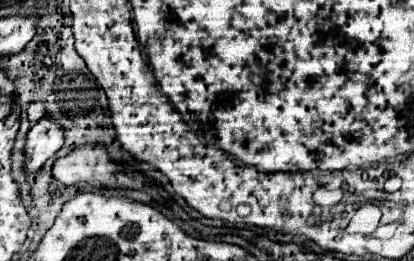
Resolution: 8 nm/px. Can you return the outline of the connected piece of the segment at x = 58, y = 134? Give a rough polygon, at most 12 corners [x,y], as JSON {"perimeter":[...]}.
{"perimeter":[[41,118],[27,134],[25,168],[37,172],[61,146],[63,128]]}

